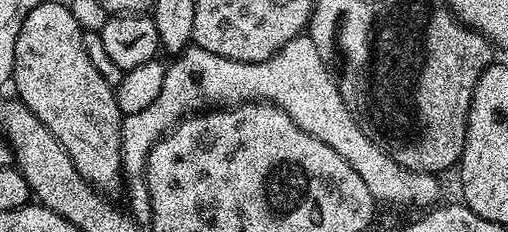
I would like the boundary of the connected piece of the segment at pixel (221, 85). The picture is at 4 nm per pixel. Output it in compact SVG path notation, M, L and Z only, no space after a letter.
M305 33L293 38L281 51L274 54L272 59L267 61L255 61L254 63L235 61L227 57L219 57L219 53L207 53L207 49L196 45L186 47L180 55L176 56L165 68L163 89L159 89L159 97L155 97L155 101L151 101L151 105L147 105L147 109L142 109L140 113L131 113L121 120L121 170L128 187L130 183L130 193L142 194L145 161L149 158L154 145L175 124L206 109L235 107L239 103L256 102L275 104L279 109L283 109L283 113L287 113L291 117L291 121L295 121L295 125L299 129L303 129L307 133L311 133L311 137L331 145L331 149L335 149L335 153L339 153L339 157L343 157L343 161L347 161L347 165L351 165L351 169L355 169L355 173L359 173L359 177L363 177L367 189L371 189L374 200L381 202L382 199L385 203L418 203L421 209L432 208L440 200L437 199L441 195L441 187L437 184L439 181L437 175L422 175L420 171L409 171L405 167L400 167L386 151L379 149L379 145L375 145L367 138L364 129L347 109L329 65L319 56L315 43Z

